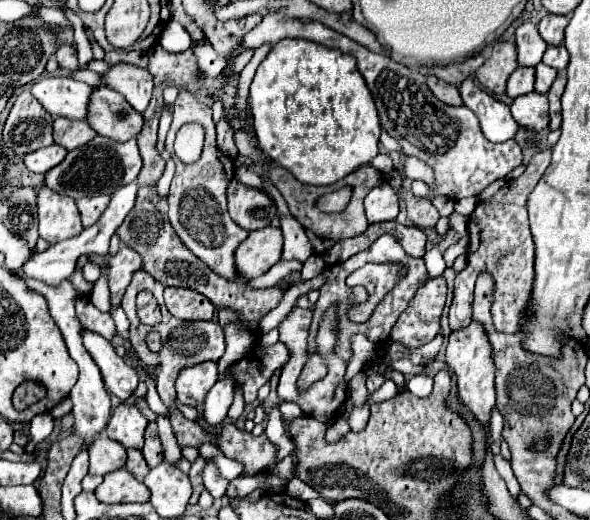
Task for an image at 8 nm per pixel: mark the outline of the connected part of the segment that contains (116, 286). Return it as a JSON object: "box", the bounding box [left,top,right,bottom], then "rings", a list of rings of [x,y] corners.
{"box":[92,244,142,308],"rings":[[[120,244],[118,252],[114,256],[92,256],[92,260],[102,268],[108,264],[108,288],[110,288],[110,304],[112,308],[120,306],[120,300],[132,280],[132,276],[142,270],[140,254],[126,244]]]}

